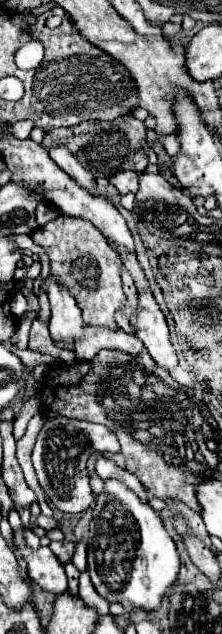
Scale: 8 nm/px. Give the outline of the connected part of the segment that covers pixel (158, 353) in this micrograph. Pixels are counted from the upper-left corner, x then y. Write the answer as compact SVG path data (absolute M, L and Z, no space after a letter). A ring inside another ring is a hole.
M150 289L138 293L138 309L130 317L130 323L132 323L134 335L140 341L144 341L144 347L148 349L156 365L172 373L178 367L178 359L170 343L170 333L168 333L164 313L160 311Z

